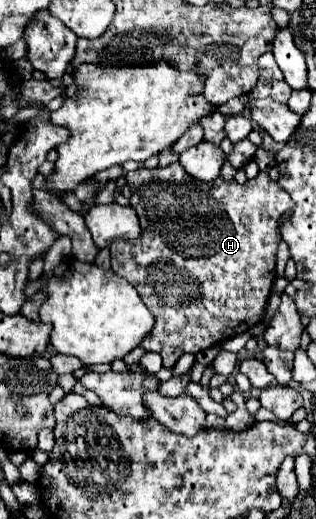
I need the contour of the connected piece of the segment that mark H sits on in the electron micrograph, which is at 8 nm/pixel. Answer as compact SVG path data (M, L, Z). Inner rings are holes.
M179 163L127 173L127 183L133 191L131 207L141 219L145 237L137 241L117 241L109 249L111 271L125 277L155 315L155 327L141 345L147 351L159 353L163 357L163 367L171 369L181 355L195 355L261 323L275 283L275 259L281 239L279 219L293 209L289 193L263 171L245 185L225 183L223 179L197 183L195 179L189 179ZM153 271L161 271L163 275L157 277Z

